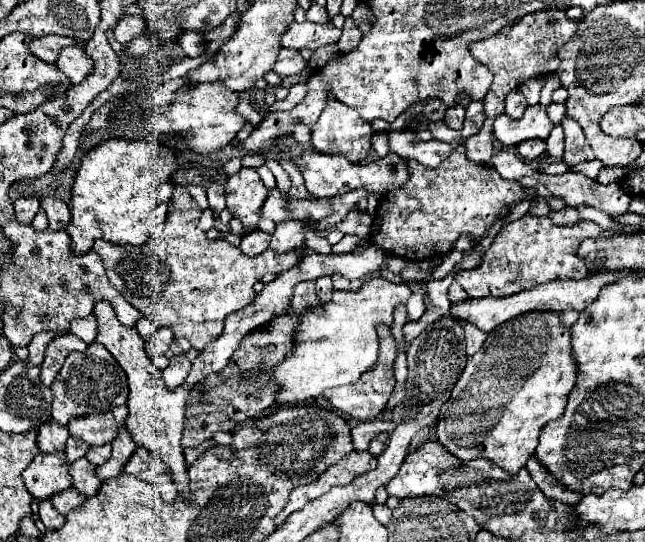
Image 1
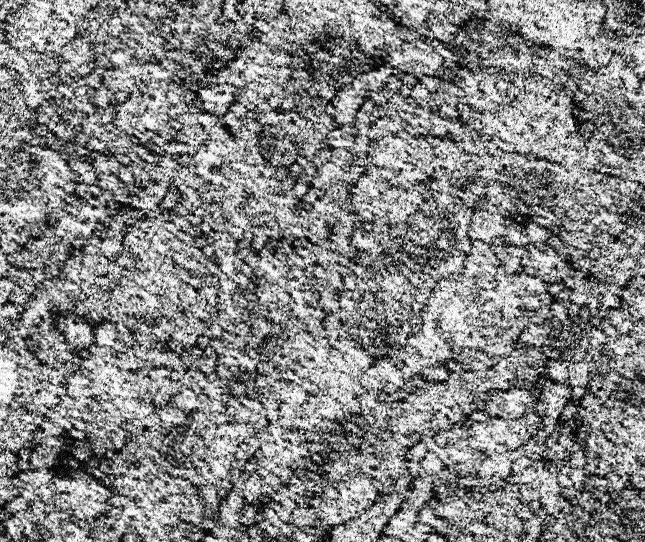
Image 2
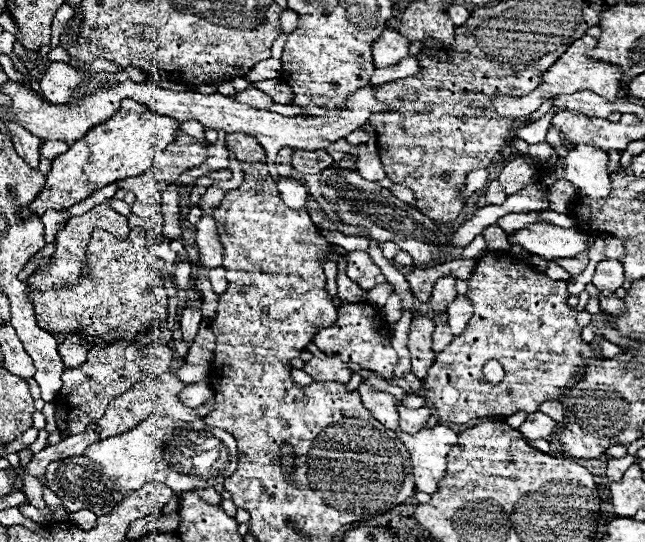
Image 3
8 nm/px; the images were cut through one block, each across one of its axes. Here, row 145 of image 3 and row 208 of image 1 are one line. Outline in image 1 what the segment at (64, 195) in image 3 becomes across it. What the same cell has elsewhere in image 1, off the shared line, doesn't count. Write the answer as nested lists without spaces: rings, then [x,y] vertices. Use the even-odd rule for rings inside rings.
[[[114,138],[90,150],[72,188],[72,222],[66,228],[72,238],[72,252],[88,252],[96,238],[112,244],[144,244],[150,234],[158,234],[176,188],[170,184],[174,172],[178,172],[178,156],[168,144]]]

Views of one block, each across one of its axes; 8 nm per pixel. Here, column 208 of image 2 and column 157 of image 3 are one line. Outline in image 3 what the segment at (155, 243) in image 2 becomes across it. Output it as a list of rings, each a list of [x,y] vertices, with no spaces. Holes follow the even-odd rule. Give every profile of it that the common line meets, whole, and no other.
[[[134,228],[128,240],[116,240],[106,230],[94,230],[86,256],[88,276],[80,278],[76,288],[48,292],[28,288],[40,328],[56,336],[78,332],[96,346],[110,346],[118,340],[136,340],[142,330],[152,330],[156,322],[168,318],[162,270],[156,268],[160,258],[148,252],[144,228]]]

